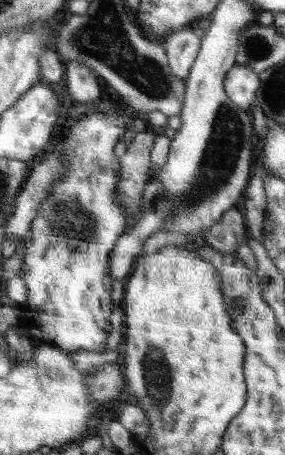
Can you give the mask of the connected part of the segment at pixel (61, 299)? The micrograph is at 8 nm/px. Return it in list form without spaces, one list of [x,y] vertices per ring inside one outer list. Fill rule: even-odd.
[[[121,102],[116,108],[111,111],[111,113],[93,113],[93,115],[87,115],[83,119],[79,119],[71,131],[64,135],[64,153],[66,153],[67,159],[67,170],[66,175],[62,177],[62,180],[54,185],[50,196],[46,199],[45,203],[41,205],[38,209],[38,215],[34,217],[34,221],[28,229],[28,236],[26,237],[25,255],[23,259],[23,265],[21,265],[20,276],[27,288],[27,300],[21,305],[21,315],[17,323],[26,335],[30,337],[31,340],[38,342],[39,344],[51,345],[57,348],[61,348],[68,351],[80,351],[81,349],[85,351],[95,351],[97,353],[103,353],[107,348],[106,341],[108,340],[109,332],[111,329],[111,323],[109,322],[109,315],[113,311],[112,305],[112,294],[113,294],[113,284],[114,282],[110,278],[108,268],[110,261],[110,253],[113,247],[115,247],[116,241],[124,233],[124,227],[126,227],[126,213],[124,209],[120,206],[118,199],[116,198],[116,189],[118,186],[118,181],[120,178],[119,170],[121,170],[121,165],[119,165],[119,158],[115,156],[113,149],[115,149],[115,143],[119,137],[129,130],[129,115],[125,112],[125,104]]]

